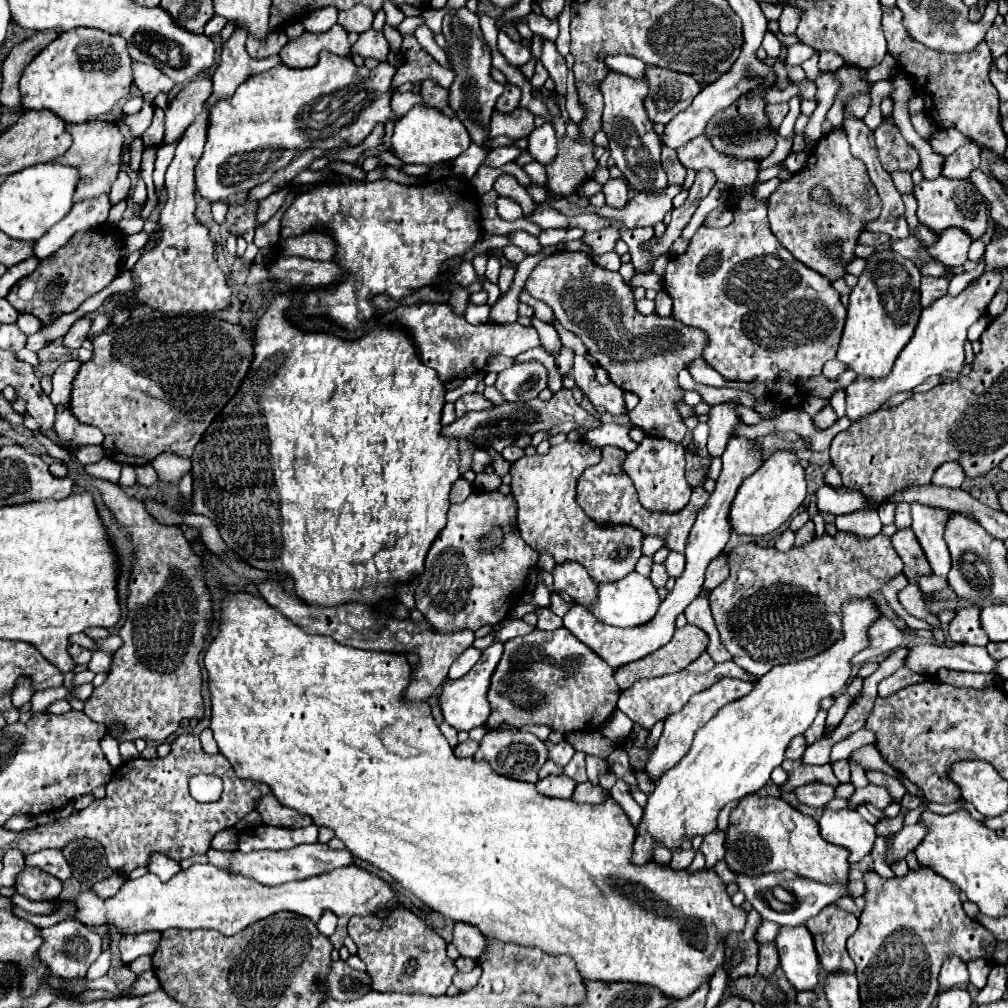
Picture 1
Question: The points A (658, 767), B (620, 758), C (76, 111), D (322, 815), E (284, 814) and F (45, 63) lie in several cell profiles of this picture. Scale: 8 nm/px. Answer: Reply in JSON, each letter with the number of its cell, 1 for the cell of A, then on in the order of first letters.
{"A":1,"B":2,"C":3,"D":4,"E":5,"F":3}

